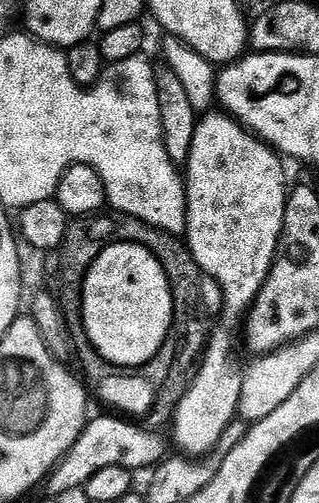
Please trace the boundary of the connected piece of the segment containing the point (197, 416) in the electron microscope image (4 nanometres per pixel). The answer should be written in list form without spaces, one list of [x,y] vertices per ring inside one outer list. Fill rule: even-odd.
[[[206,114],[199,122],[192,142],[191,153],[185,164],[186,207],[185,235],[189,252],[204,274],[211,276],[223,289],[225,304],[219,316],[217,328],[212,328],[208,336],[204,356],[196,369],[186,395],[179,401],[171,422],[173,439],[178,452],[189,457],[205,457],[223,437],[223,429],[238,418],[240,390],[243,389],[243,364],[237,360],[237,339],[242,338],[243,324],[249,308],[259,297],[277,256],[277,246],[281,240],[283,217],[286,213],[289,184],[285,177],[284,162],[275,151],[255,135],[246,131],[232,116]]]

